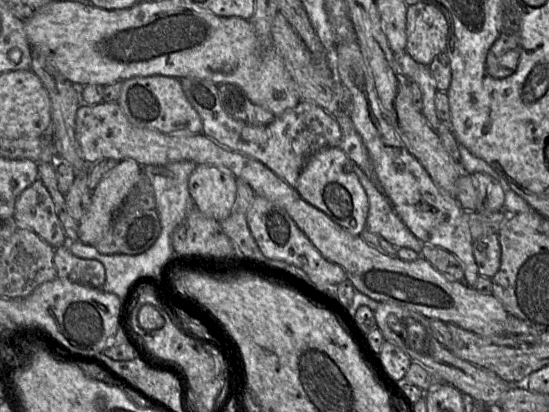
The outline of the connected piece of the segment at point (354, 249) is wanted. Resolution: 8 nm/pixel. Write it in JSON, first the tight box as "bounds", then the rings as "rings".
{"bounds":[75,102,510,336],"rings":[[[117,102],[80,105],[76,112],[75,134],[82,157],[89,164],[104,159],[115,159],[118,162],[133,159],[141,166],[192,161],[197,165],[213,165],[228,170],[237,179],[248,183],[256,196],[283,208],[316,249],[345,270],[347,279],[359,292],[381,303],[419,313],[428,320],[452,323],[481,336],[503,333],[510,314],[495,296],[482,294],[463,281],[450,279],[423,258],[405,261],[379,252],[360,235],[352,235],[334,223],[326,214],[302,199],[294,187],[243,152],[233,150],[204,134],[173,137],[160,131],[137,127],[128,120]]]}

